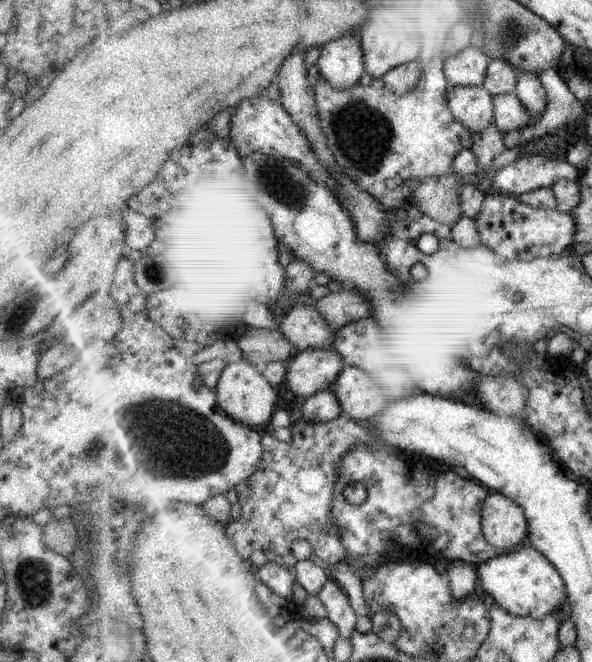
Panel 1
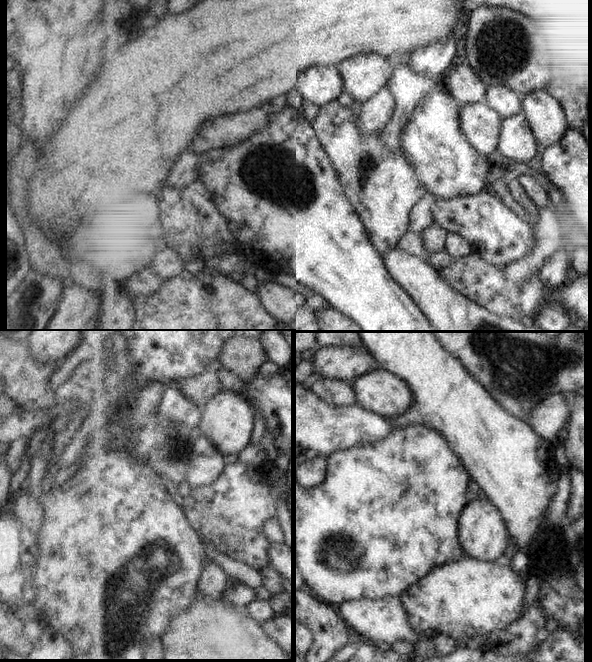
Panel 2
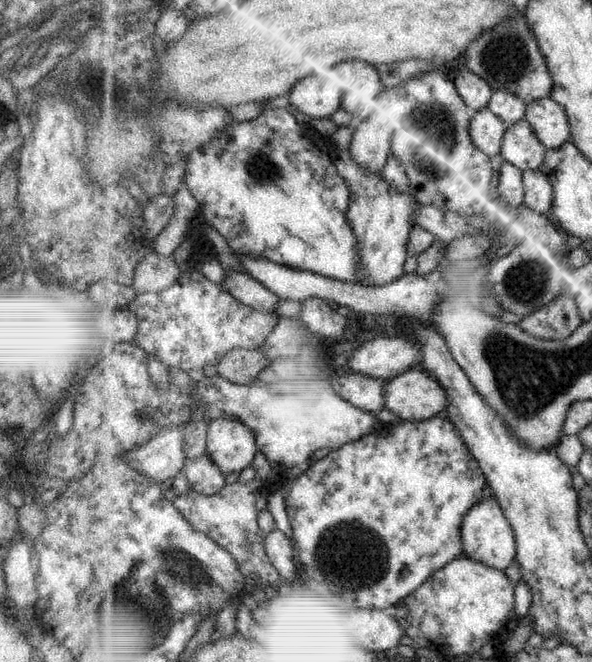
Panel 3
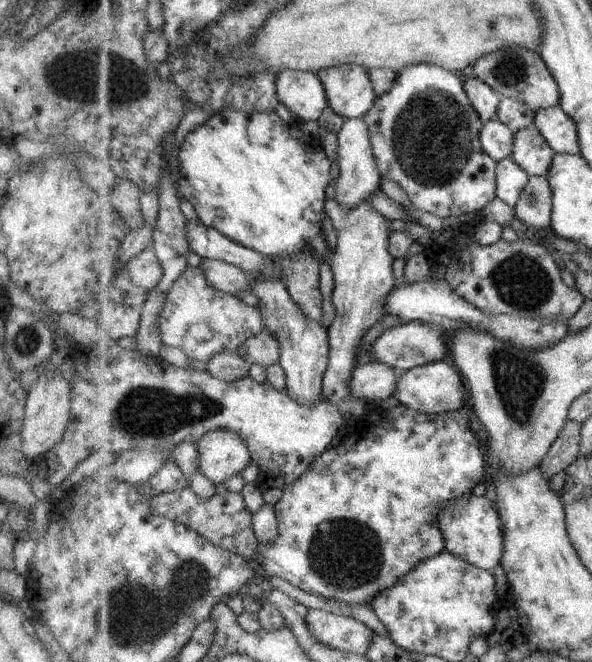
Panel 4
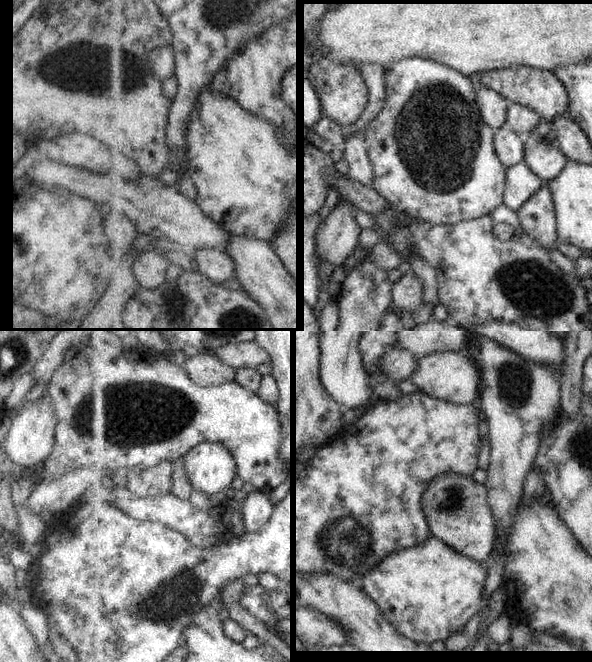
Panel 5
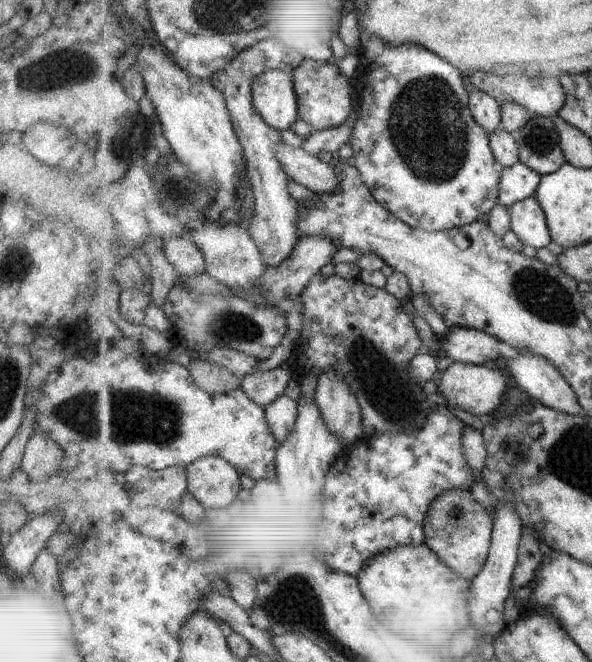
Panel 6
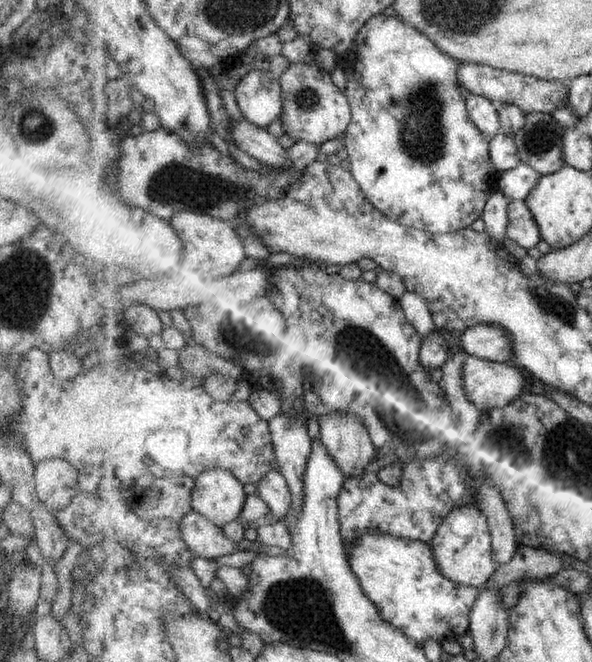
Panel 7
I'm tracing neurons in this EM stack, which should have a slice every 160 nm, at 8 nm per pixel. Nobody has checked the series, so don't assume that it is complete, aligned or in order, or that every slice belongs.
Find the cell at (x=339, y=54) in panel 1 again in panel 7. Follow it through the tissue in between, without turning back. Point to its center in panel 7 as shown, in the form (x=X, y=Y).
(x=261, y=96)

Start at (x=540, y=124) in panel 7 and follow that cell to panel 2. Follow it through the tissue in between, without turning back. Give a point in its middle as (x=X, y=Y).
(x=517, y=141)

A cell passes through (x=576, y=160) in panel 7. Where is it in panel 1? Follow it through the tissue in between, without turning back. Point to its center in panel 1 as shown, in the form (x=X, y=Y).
(x=530, y=89)

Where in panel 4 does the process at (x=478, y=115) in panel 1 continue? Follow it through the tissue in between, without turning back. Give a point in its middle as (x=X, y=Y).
(x=499, y=140)

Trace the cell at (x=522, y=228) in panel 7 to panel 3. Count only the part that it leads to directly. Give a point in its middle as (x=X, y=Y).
(x=539, y=189)

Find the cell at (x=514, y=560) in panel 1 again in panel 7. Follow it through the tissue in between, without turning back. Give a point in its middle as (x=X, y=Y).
(x=402, y=577)

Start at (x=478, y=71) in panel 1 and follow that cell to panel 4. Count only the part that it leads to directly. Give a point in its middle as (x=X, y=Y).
(x=484, y=97)

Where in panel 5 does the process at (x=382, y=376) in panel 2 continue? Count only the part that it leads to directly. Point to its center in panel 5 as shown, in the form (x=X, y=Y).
(x=452, y=377)

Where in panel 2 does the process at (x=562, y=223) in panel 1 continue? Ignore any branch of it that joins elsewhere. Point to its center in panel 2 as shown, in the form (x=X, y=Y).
(x=497, y=233)

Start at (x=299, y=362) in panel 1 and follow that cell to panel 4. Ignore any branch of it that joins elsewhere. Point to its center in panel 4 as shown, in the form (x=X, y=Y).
(x=413, y=344)

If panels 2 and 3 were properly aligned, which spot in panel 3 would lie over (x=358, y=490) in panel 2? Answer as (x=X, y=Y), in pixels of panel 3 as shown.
(x=372, y=493)

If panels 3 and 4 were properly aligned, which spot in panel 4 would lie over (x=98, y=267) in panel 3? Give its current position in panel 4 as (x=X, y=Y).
(x=93, y=263)

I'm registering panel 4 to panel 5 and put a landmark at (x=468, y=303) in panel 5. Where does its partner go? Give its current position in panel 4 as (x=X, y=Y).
(x=460, y=300)

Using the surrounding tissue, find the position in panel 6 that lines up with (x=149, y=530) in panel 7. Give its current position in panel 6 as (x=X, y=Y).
(x=143, y=526)

